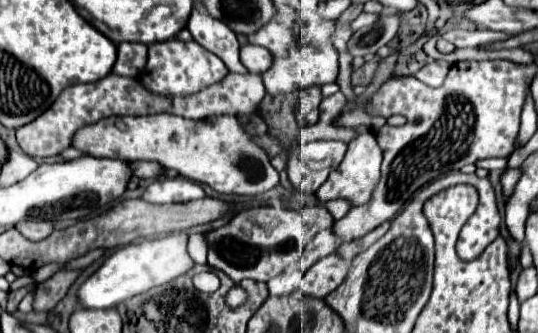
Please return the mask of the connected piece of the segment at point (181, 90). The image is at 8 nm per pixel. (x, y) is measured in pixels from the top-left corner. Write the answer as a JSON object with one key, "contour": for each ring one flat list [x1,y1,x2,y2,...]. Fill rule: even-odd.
{"contour":[[173,37,163,43,149,45,147,65,145,65,143,73,139,75,139,79,147,91,163,95,167,99,177,99,177,97,187,97,187,95,199,93,201,89,223,81,227,77,227,73,229,73,229,69,225,67,225,63,217,55,203,49,199,43,195,43,195,41,185,43,185,41,179,41,177,37]]}

